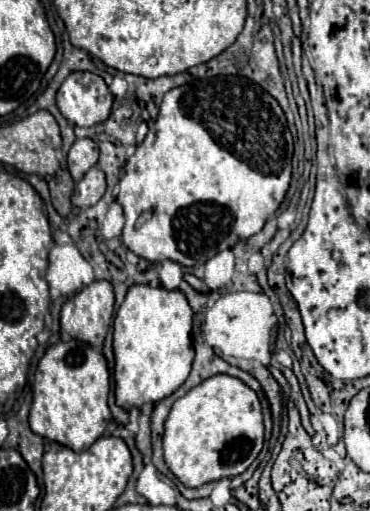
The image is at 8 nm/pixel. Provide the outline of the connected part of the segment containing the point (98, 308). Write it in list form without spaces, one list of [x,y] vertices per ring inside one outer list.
[[[92,281],[88,287],[84,287],[80,293],[70,297],[60,311],[60,327],[66,331],[72,339],[84,341],[92,345],[96,351],[102,349],[102,343],[106,339],[108,327],[112,323],[114,315],[114,291],[108,281]]]

